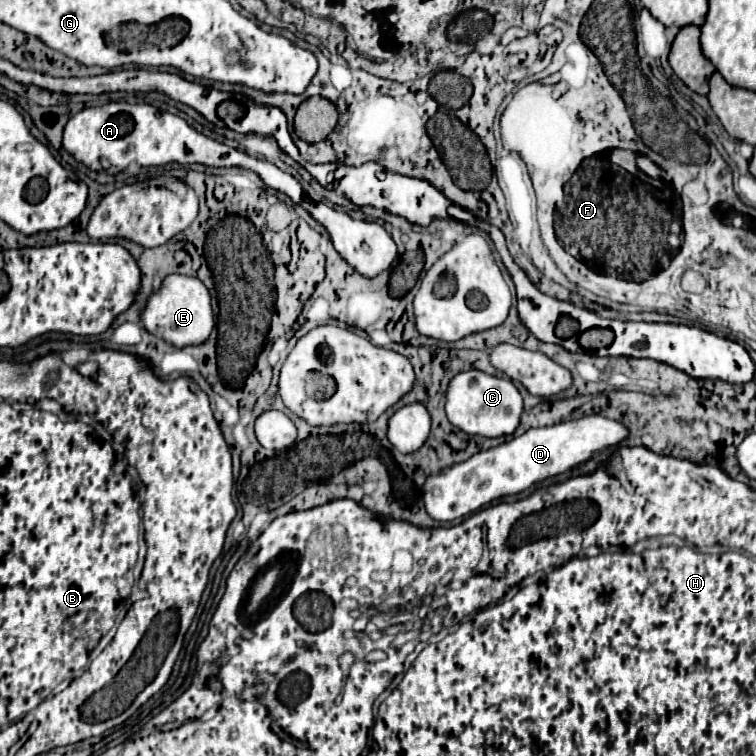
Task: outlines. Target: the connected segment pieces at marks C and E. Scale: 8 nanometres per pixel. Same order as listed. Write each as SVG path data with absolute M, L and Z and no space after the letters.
M467 371L459 373L447 389L447 417L467 435L479 437L503 437L513 435L521 423L523 413L523 397L519 389L507 377L493 377L483 371Z
M169 275L163 279L159 291L149 299L141 319L143 319L143 327L149 333L167 341L173 347L181 349L189 345L203 345L215 327L211 293L197 277Z

